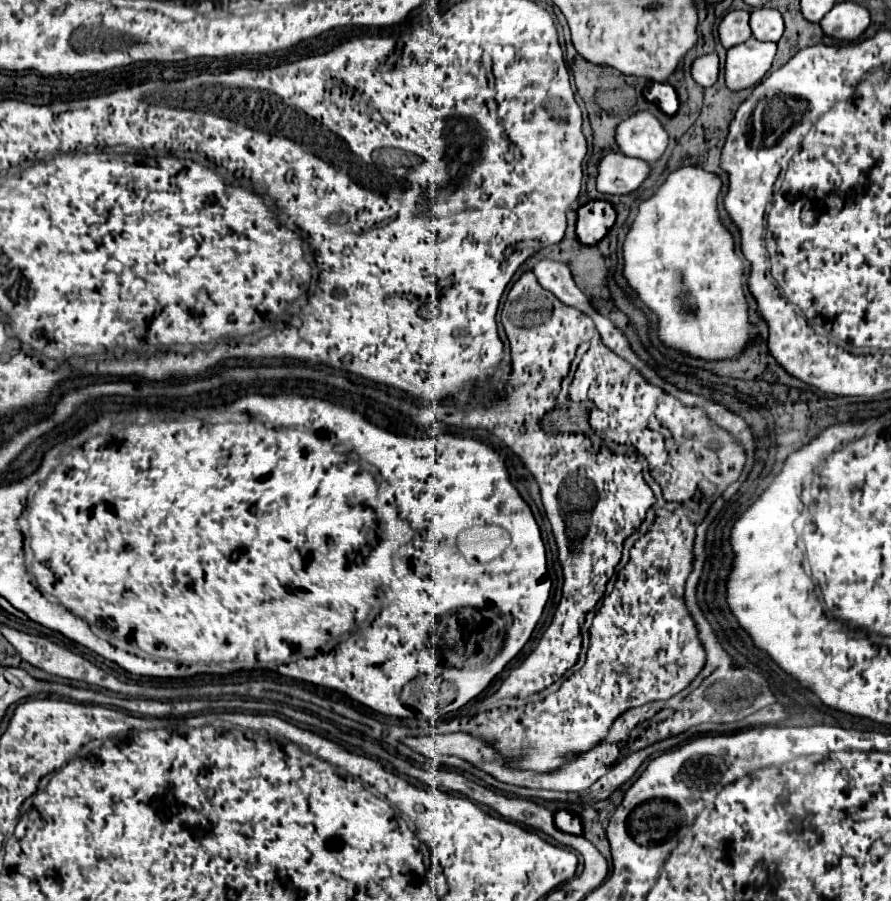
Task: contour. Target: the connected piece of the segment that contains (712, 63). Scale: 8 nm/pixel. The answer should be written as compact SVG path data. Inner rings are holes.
M712 52L712 54L704 54L704 56L696 58L692 62L690 72L692 72L694 82L698 82L700 86L704 86L704 88L712 86L718 78L718 56Z

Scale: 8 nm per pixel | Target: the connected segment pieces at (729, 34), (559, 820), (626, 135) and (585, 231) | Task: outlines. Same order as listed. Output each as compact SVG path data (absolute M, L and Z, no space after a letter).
M734 10L724 16L724 20L718 26L718 36L722 46L728 50L736 44L746 42L752 36L752 30L748 26L748 12L746 10Z
M556 810L554 814L554 822L560 830L570 832L570 834L582 834L582 824L580 818L568 810Z
M638 110L616 126L614 140L622 154L654 162L668 146L668 134L650 110Z
M592 200L578 208L576 236L582 244L592 246L606 236L606 232L612 228L614 220L616 220L616 212L610 202Z

